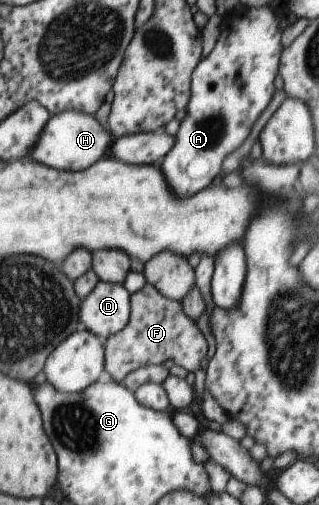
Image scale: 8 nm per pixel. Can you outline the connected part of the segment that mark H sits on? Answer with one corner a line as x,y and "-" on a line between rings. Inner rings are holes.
74,110
52,116
42,136
43,138
39,138
39,146
35,146
35,152
30,158
59,170
75,172
93,166
107,150
111,150
115,141
112,132
98,122
94,115

